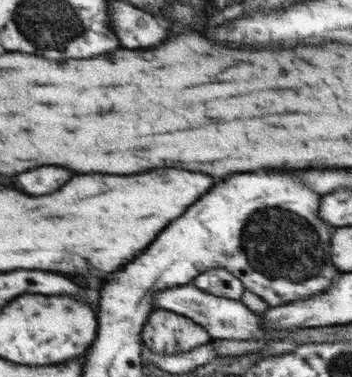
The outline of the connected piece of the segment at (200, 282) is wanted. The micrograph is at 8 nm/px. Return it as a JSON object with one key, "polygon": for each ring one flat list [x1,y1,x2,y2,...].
{"polygon":[[221,267,199,274,193,279,192,284,202,293,225,299,238,300,245,293,242,281]]}

